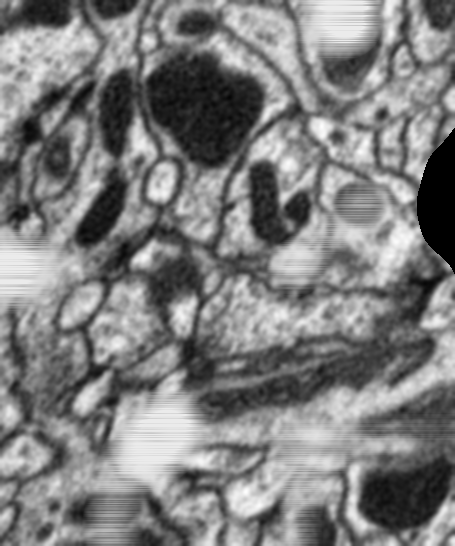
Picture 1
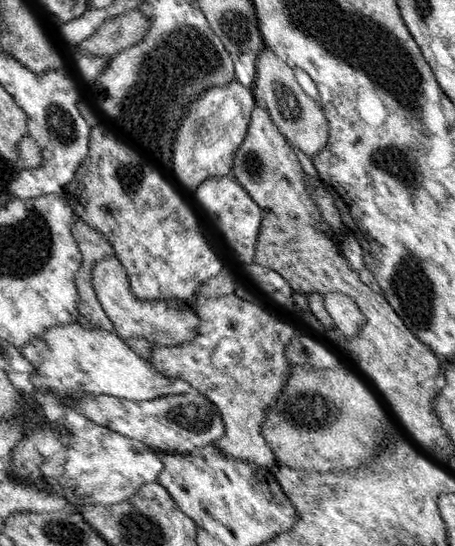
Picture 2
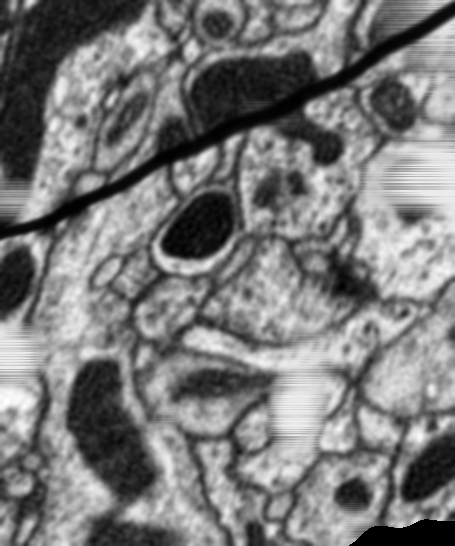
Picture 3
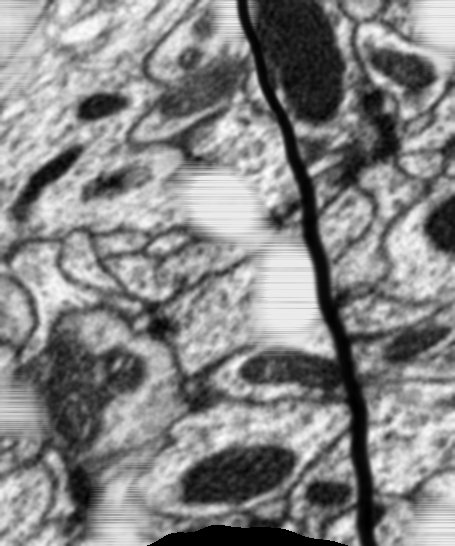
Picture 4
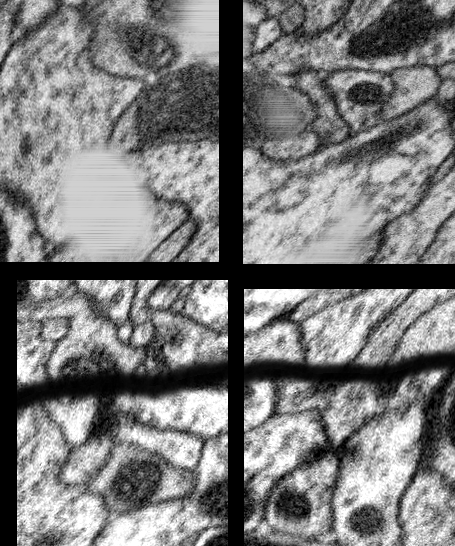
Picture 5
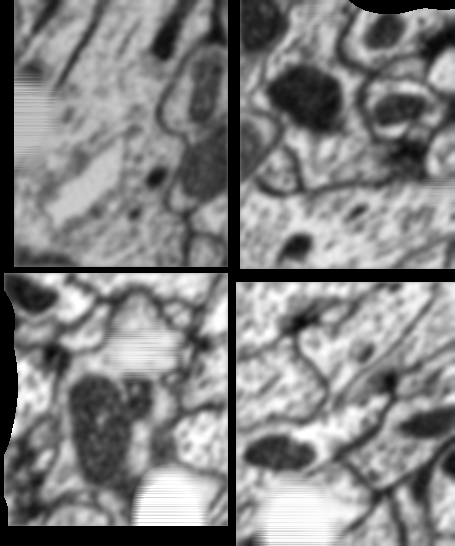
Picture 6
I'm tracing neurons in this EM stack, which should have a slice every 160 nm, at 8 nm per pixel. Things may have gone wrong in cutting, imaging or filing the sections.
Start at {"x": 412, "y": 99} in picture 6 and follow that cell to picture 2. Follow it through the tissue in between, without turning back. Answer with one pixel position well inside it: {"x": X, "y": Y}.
{"x": 50, "y": 98}

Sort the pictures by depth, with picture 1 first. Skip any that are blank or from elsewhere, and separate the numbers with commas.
1, 3, 2, 4, 6, 5

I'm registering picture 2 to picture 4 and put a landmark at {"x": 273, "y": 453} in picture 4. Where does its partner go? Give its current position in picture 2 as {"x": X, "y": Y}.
{"x": 213, "y": 487}

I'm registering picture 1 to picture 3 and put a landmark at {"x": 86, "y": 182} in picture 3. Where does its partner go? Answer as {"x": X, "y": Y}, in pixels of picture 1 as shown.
{"x": 41, "y": 169}

